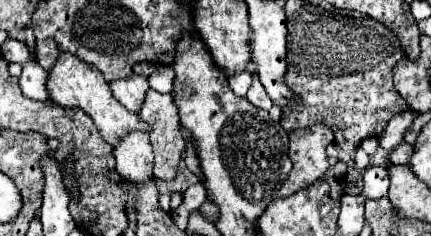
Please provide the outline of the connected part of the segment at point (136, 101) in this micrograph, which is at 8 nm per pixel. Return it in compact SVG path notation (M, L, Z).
M130 74L128 78L122 78L122 80L114 80L110 84L112 88L112 94L114 98L124 106L128 108L130 112L138 114L142 104L144 104L144 96L148 92L148 78L146 76L140 76L140 74Z

